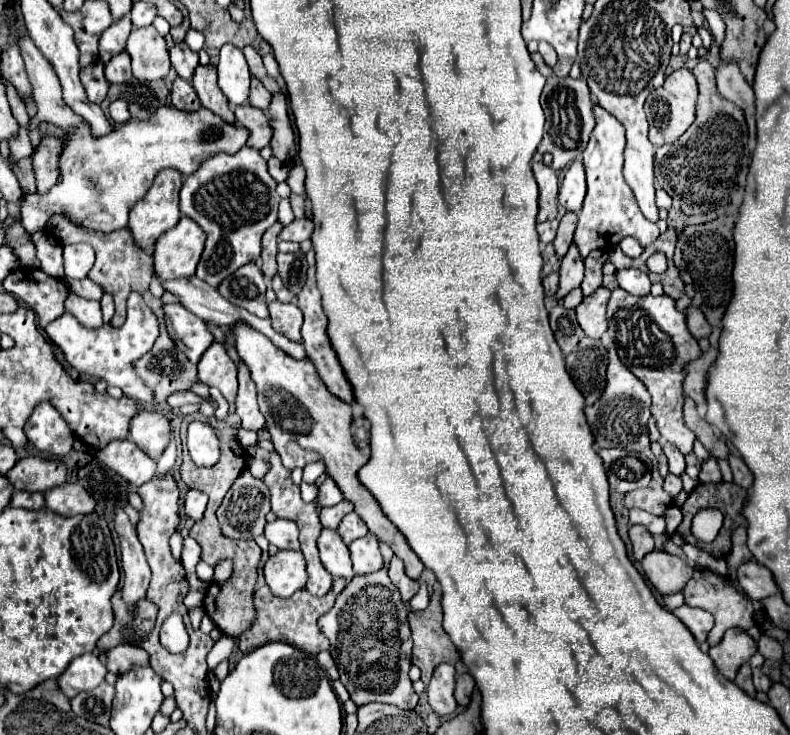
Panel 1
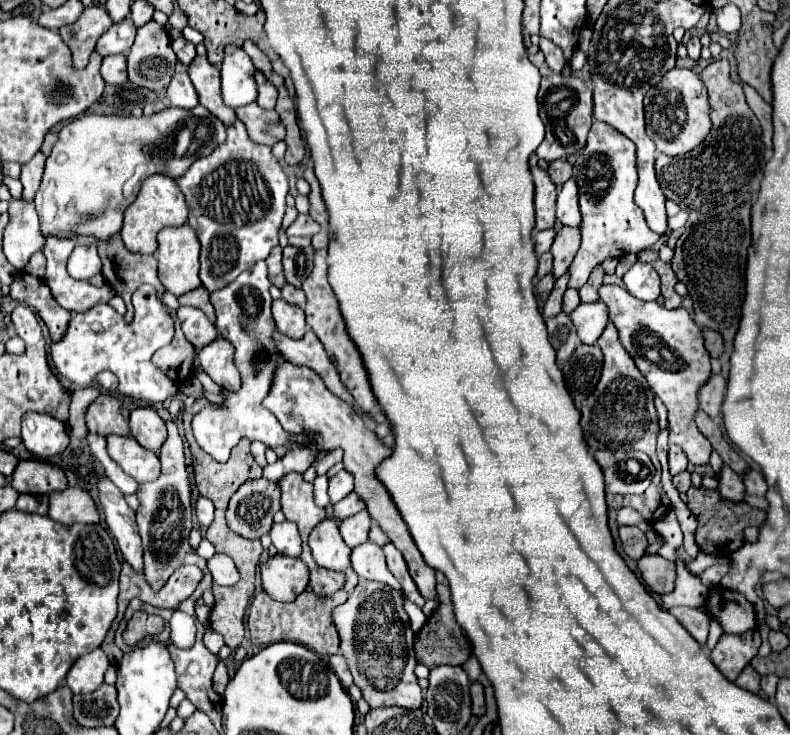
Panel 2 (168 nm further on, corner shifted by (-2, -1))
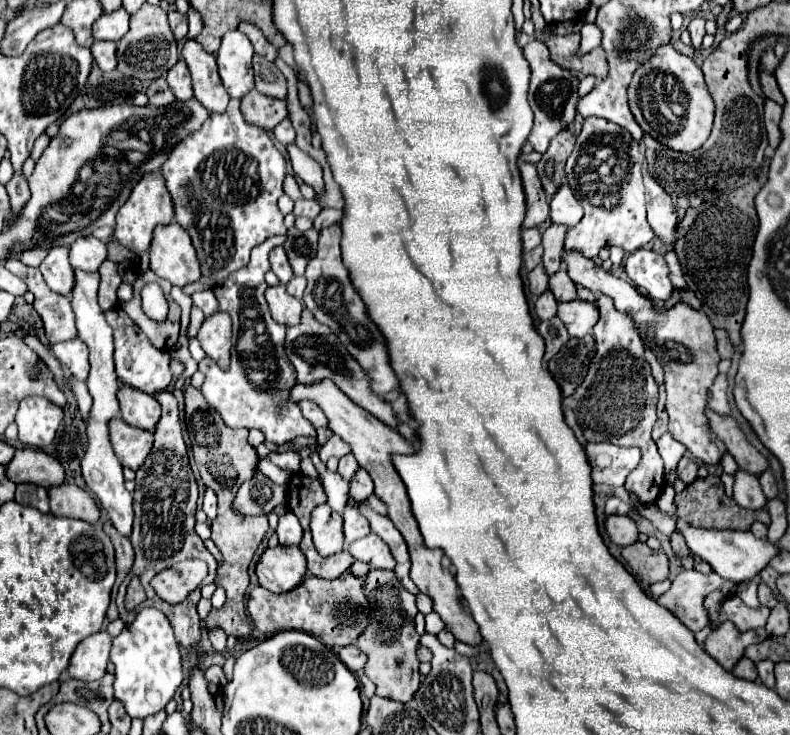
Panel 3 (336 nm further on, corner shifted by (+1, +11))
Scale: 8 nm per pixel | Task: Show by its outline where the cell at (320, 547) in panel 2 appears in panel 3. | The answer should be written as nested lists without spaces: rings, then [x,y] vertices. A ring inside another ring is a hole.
[[[319,505],[311,513],[311,533],[321,557],[343,551],[343,517],[329,505]]]

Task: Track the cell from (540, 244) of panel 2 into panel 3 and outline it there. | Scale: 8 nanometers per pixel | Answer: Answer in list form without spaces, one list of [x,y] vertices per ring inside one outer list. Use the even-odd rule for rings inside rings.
[[[525,229],[523,235],[521,235],[521,241],[523,241],[523,253],[531,251],[533,247],[537,247],[541,243],[539,229]]]

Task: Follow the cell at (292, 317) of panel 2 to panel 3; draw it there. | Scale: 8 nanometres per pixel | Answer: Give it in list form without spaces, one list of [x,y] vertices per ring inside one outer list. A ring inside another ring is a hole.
[[[277,285],[277,287],[267,287],[265,291],[265,299],[269,303],[269,311],[271,311],[271,317],[289,327],[289,325],[297,325],[299,319],[301,319],[301,301],[295,299],[293,295],[287,293],[285,285]]]

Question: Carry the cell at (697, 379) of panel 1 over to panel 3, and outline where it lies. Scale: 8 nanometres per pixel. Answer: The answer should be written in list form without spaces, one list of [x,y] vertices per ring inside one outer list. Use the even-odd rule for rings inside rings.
[[[719,375],[709,389],[709,409],[719,413],[719,415],[729,415],[731,405],[729,405],[729,381],[725,375]]]

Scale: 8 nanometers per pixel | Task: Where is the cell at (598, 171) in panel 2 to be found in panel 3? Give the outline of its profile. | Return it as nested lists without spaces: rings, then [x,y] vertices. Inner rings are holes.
[[[587,117],[583,123],[581,133],[577,135],[575,151],[567,159],[567,183],[571,185],[573,195],[581,201],[585,215],[579,225],[567,231],[565,235],[565,249],[567,251],[581,251],[585,257],[595,257],[603,247],[623,247],[627,253],[637,251],[645,247],[653,237],[653,229],[647,223],[645,217],[645,185],[643,185],[643,163],[645,157],[639,151],[639,143],[631,137],[629,131],[623,127],[617,127],[617,123],[611,123],[601,117]]]

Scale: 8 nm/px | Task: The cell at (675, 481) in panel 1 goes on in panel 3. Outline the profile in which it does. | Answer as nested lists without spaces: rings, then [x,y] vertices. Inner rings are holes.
[[[685,455],[681,461],[679,461],[679,467],[677,467],[677,473],[679,473],[679,479],[683,481],[683,483],[693,483],[695,479],[697,479],[697,469],[699,469],[699,465],[689,457],[689,455]]]

